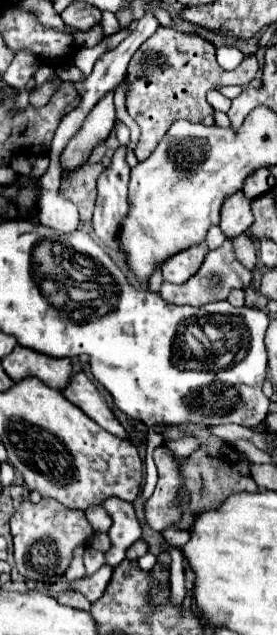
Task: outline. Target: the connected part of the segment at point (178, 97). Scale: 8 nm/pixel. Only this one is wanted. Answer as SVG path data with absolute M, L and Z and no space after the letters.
M159 27L157 33L153 37L149 37L139 47L139 51L133 55L133 59L129 63L131 91L129 91L129 97L127 97L127 111L135 119L135 123L141 127L141 139L139 139L137 149L135 149L137 159L145 161L155 151L155 147L159 145L159 141L163 139L165 131L171 127L173 121L185 119L185 121L191 121L191 123L213 125L213 107L207 103L205 93L215 89L217 85L247 85L255 77L257 69L259 69L259 63L257 63L255 55L249 55L249 57L243 57L243 61L241 61L241 65L237 69L223 71L217 65L215 47L211 43L203 41L201 37L183 35L183 33L179 33L175 29L169 29L169 27Z

